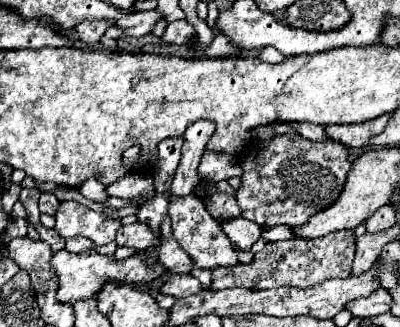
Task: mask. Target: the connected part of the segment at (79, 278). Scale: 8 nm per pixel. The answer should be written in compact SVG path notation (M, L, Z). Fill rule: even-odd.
M61 249L51 257L51 269L57 277L55 297L61 303L67 303L67 305L73 305L79 299L93 297L103 287L103 283L107 283L111 279L127 281L127 283L147 283L147 281L165 273L165 269L161 265L157 265L155 269L147 269L143 259L137 257L137 255L127 257L125 261L117 261L113 255L101 255L95 249L87 249L87 251L81 251L81 253L69 253L69 251Z

